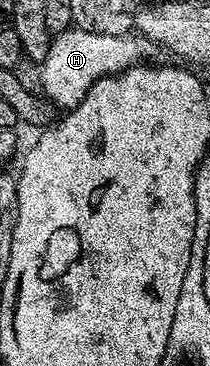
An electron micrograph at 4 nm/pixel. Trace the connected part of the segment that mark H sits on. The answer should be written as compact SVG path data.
M75 27L59 33L50 42L48 55L40 63L42 71L41 92L62 111L69 111L80 104L84 95L101 77L111 77L113 73L123 73L137 66L143 59L142 53L134 45L119 39L113 33L93 33Z

